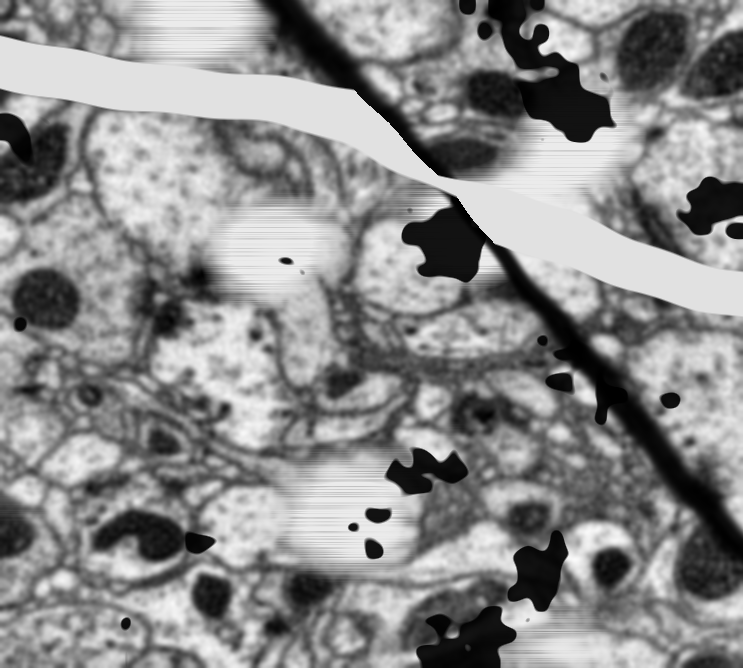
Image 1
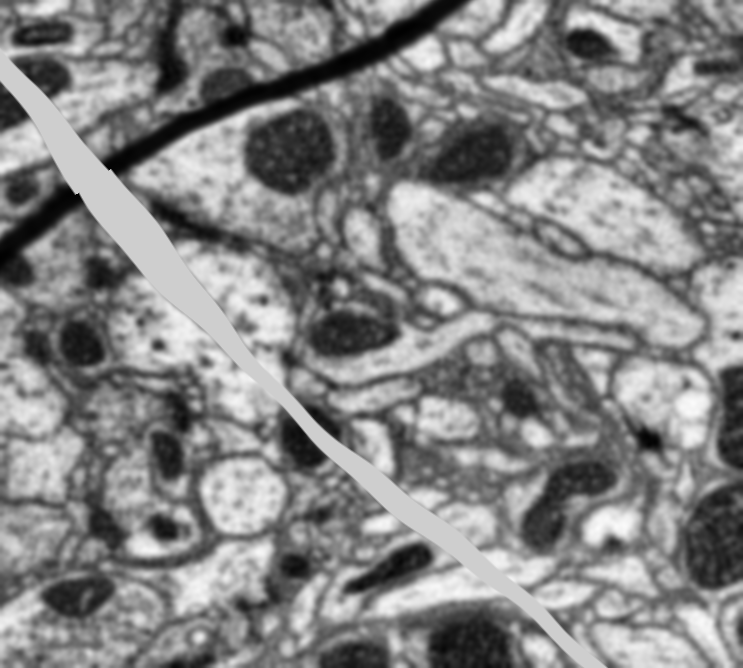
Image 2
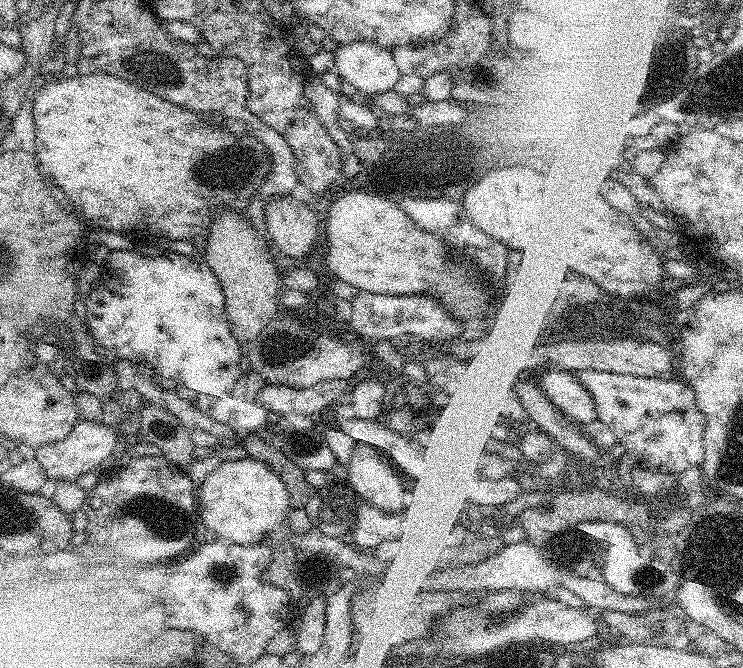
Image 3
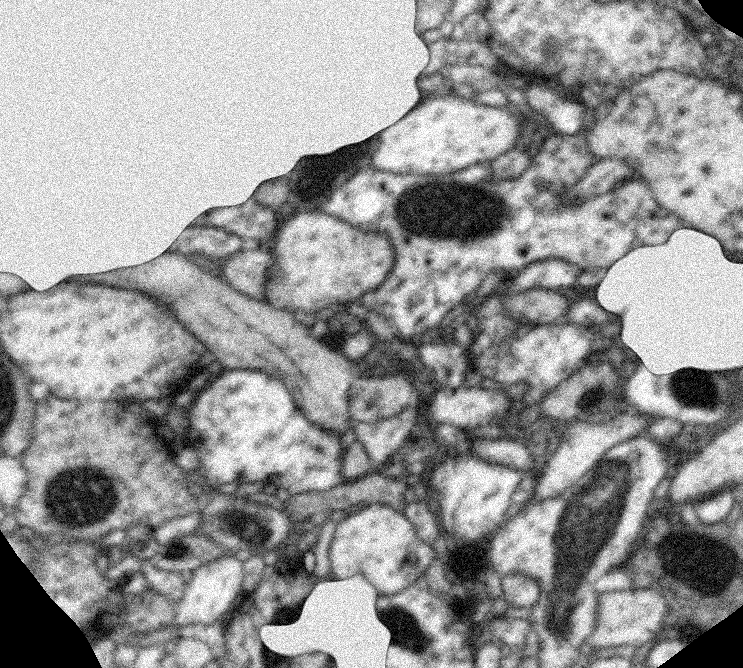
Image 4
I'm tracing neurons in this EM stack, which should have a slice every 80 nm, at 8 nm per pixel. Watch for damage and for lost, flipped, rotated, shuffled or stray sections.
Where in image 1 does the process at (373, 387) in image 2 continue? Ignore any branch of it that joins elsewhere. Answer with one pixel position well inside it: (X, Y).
(329, 429)

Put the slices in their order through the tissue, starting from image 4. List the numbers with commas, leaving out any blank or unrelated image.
4, 1, 3, 2

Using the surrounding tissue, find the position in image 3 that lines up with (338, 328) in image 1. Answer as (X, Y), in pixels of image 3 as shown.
(284, 293)

